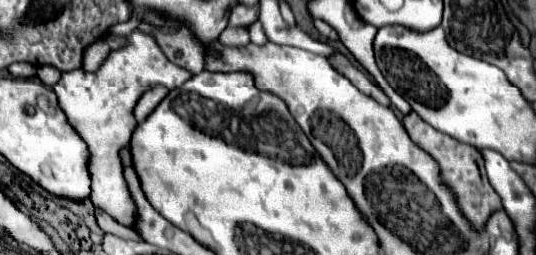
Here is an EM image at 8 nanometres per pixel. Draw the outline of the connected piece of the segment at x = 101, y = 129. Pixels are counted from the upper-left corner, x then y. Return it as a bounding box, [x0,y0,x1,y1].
[53,27,193,227]

